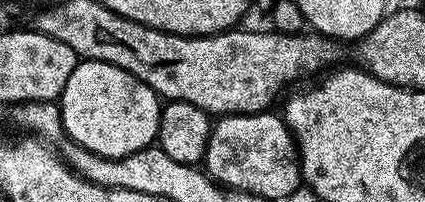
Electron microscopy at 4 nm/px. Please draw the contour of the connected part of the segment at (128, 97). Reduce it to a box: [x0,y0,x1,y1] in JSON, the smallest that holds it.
[60,60,162,160]

